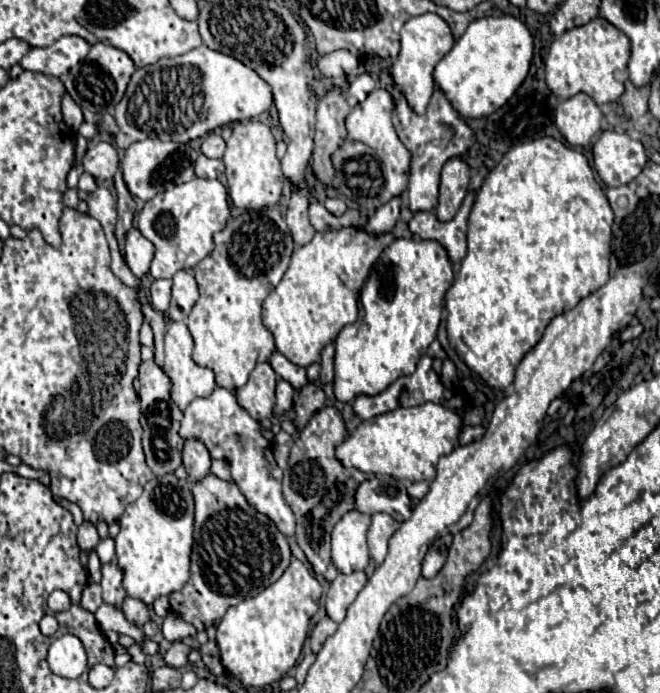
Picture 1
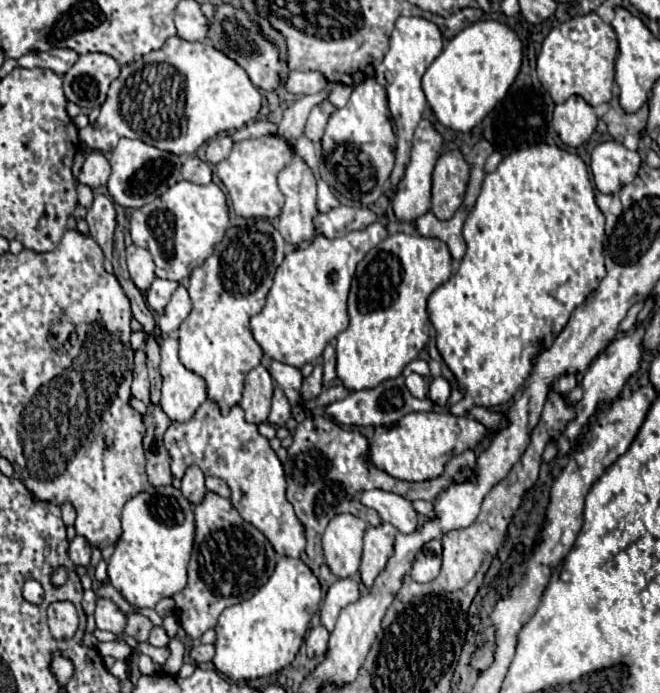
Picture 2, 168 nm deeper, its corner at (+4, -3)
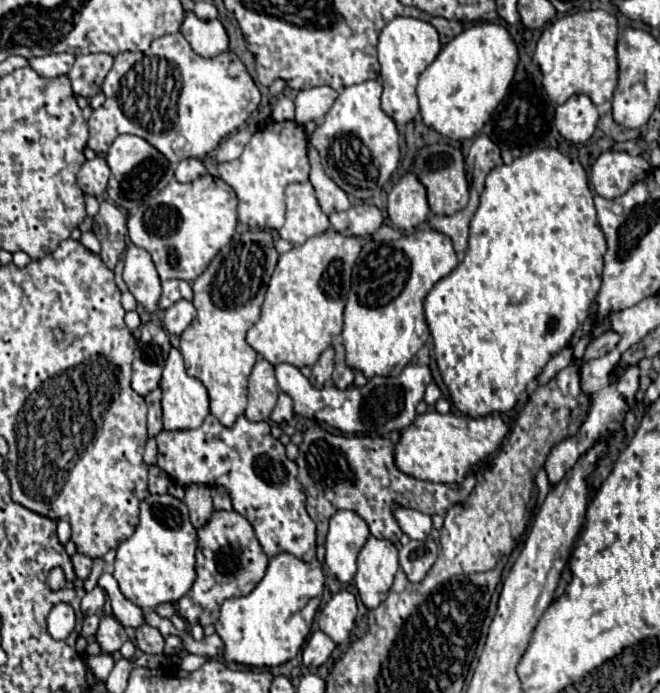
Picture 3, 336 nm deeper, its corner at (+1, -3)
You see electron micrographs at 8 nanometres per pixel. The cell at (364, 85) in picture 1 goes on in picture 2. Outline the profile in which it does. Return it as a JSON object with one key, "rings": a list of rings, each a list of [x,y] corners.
{"rings":[[[334,85],[332,91],[328,93],[328,101],[334,107],[344,107],[348,103],[350,93],[352,93],[352,87],[348,87],[348,85]]]}

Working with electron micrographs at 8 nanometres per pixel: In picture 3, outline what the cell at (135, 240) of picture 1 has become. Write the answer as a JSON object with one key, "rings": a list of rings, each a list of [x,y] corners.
{"rings":[[[133,243],[127,247],[123,279],[129,291],[135,295],[137,303],[143,305],[145,311],[153,313],[161,295],[161,281],[151,261],[151,255],[141,247],[135,247]]]}

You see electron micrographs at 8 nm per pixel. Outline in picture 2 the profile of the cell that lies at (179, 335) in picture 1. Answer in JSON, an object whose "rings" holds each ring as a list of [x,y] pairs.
{"rings":[[[166,337],[160,343],[160,373],[164,383],[161,387],[160,407],[164,409],[164,413],[170,417],[170,421],[188,421],[192,419],[192,415],[196,413],[196,409],[208,399],[206,395],[206,383],[200,375],[188,371],[180,359],[178,359],[178,341],[174,337]]]}

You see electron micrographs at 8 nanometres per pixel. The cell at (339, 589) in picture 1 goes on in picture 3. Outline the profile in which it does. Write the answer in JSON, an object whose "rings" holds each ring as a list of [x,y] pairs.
{"rings":[[[351,591],[335,593],[319,615],[319,629],[327,633],[337,645],[349,641],[349,633],[355,625],[357,599]]]}

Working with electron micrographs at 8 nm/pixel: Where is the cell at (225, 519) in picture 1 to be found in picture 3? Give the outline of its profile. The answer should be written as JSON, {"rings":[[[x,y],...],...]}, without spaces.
{"rings":[[[213,511],[211,519],[199,529],[197,579],[187,595],[179,599],[179,615],[189,625],[207,627],[219,619],[219,607],[225,599],[245,597],[263,579],[269,557],[255,537],[251,523],[237,511]]]}

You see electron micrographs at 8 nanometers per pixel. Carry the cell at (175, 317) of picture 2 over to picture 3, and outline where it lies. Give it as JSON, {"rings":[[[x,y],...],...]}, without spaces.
{"rings":[[[181,299],[177,301],[175,305],[171,305],[165,315],[163,315],[163,327],[169,331],[169,333],[175,333],[175,335],[181,335],[187,325],[193,321],[195,317],[195,307],[191,301],[187,299]]]}

